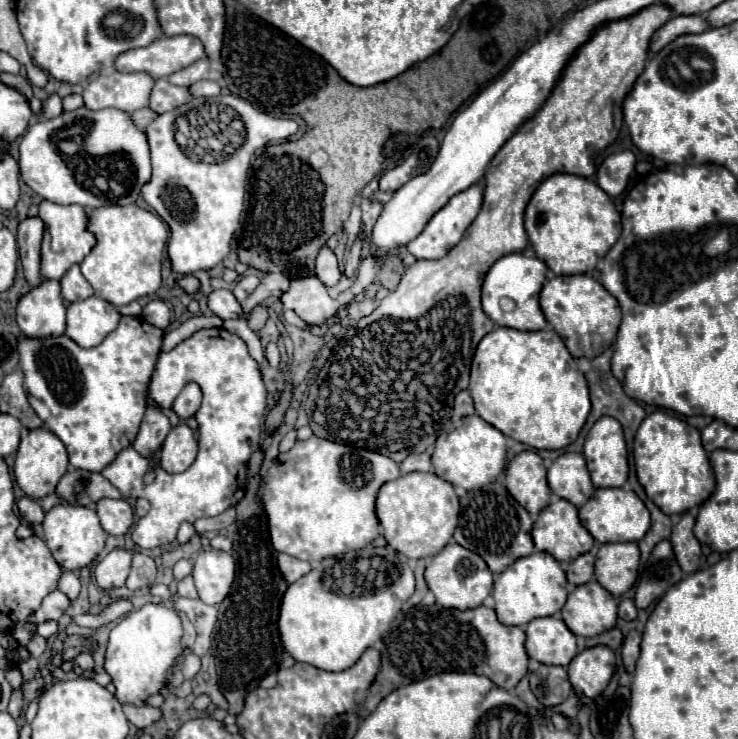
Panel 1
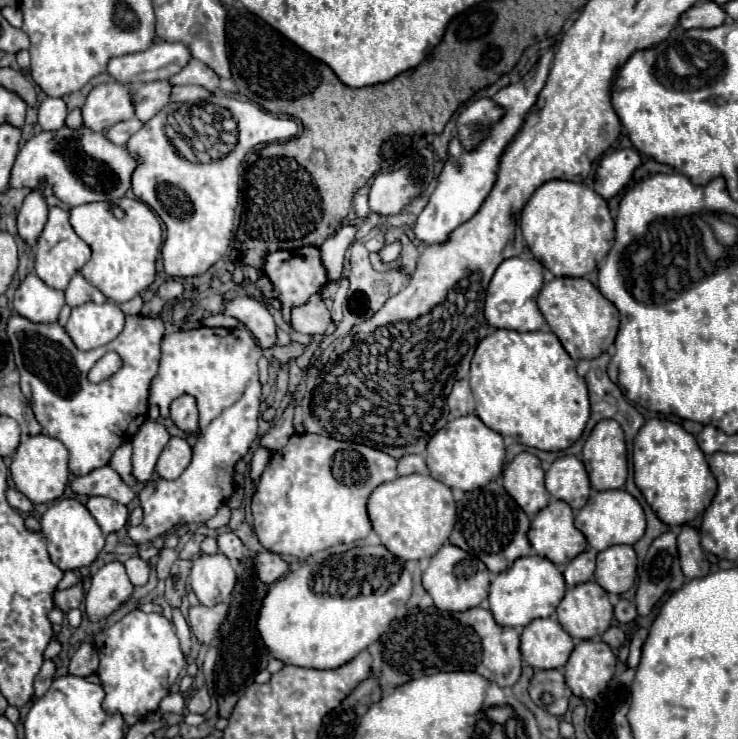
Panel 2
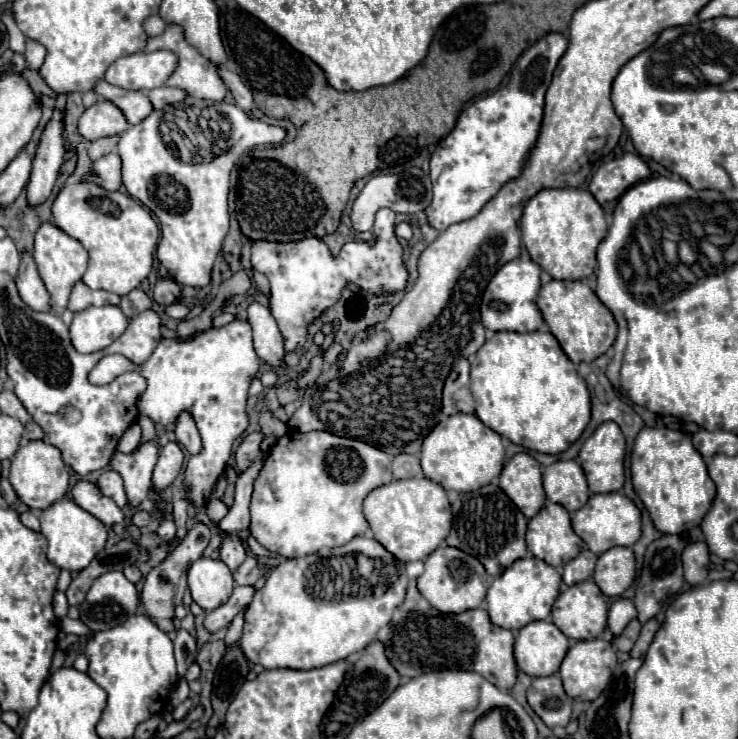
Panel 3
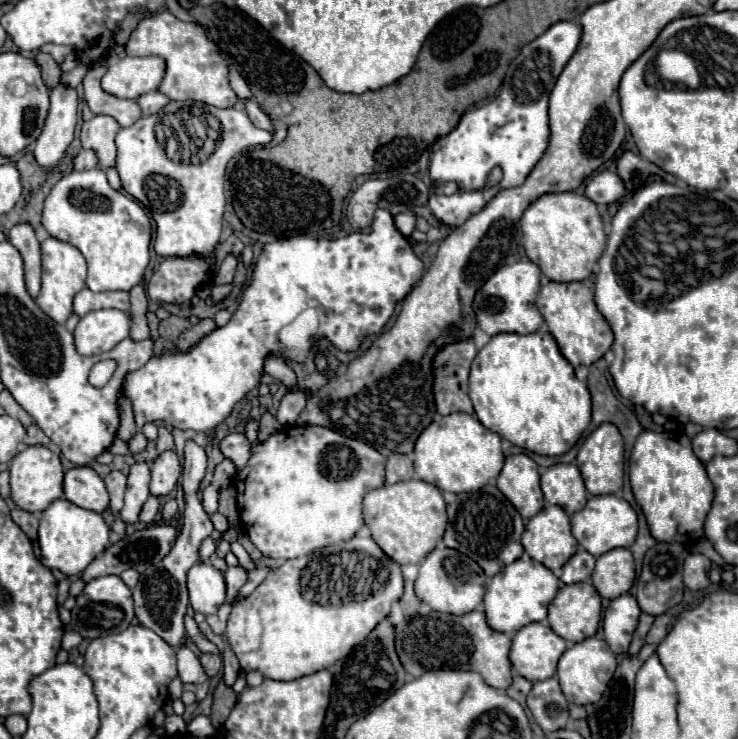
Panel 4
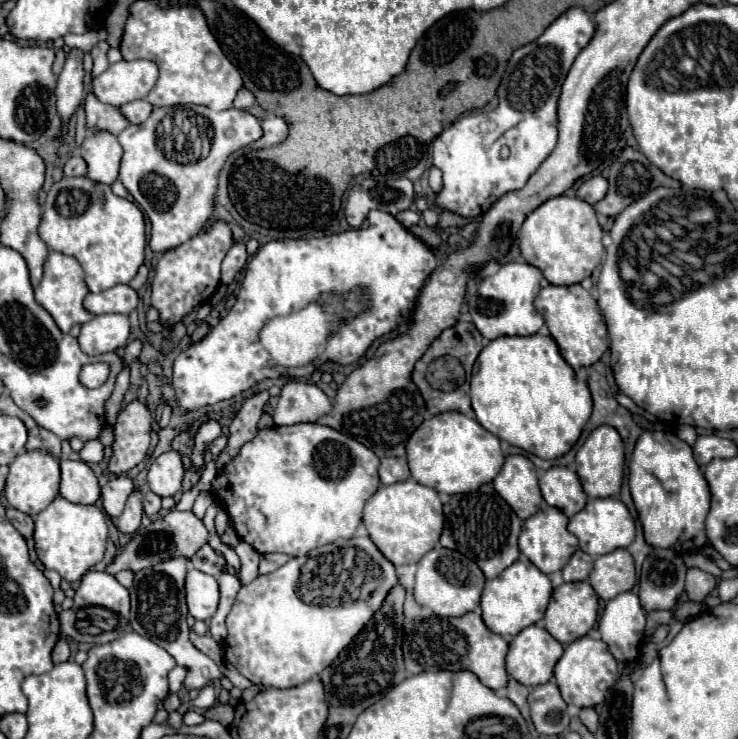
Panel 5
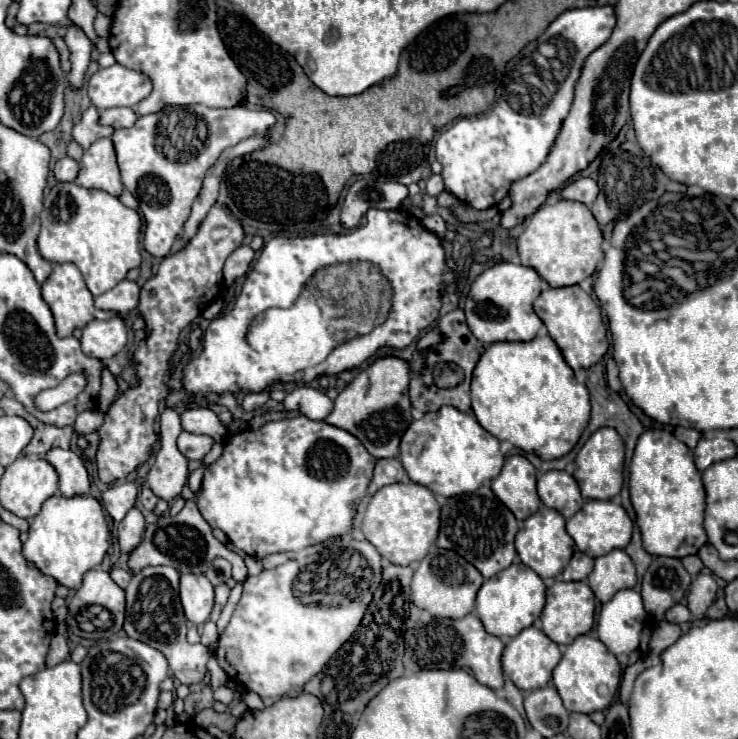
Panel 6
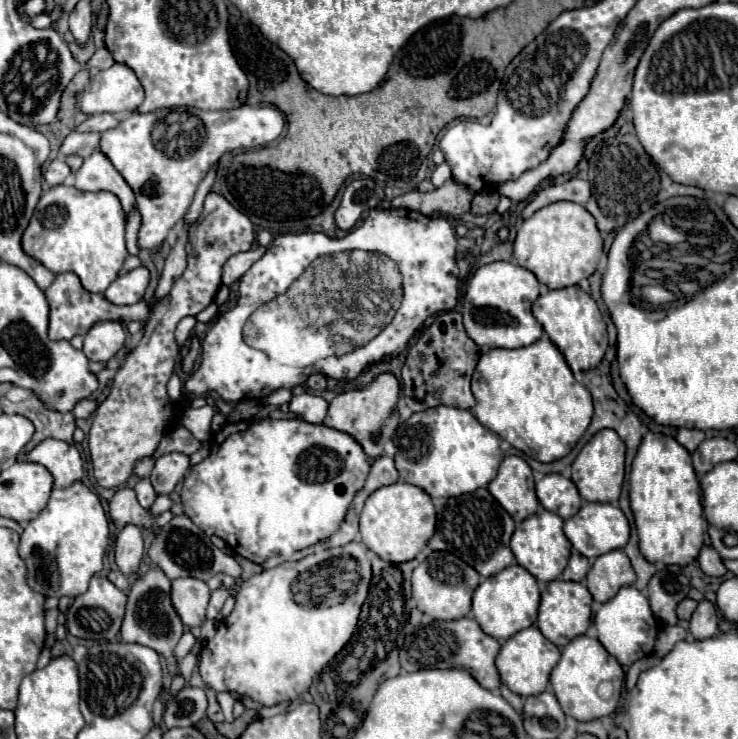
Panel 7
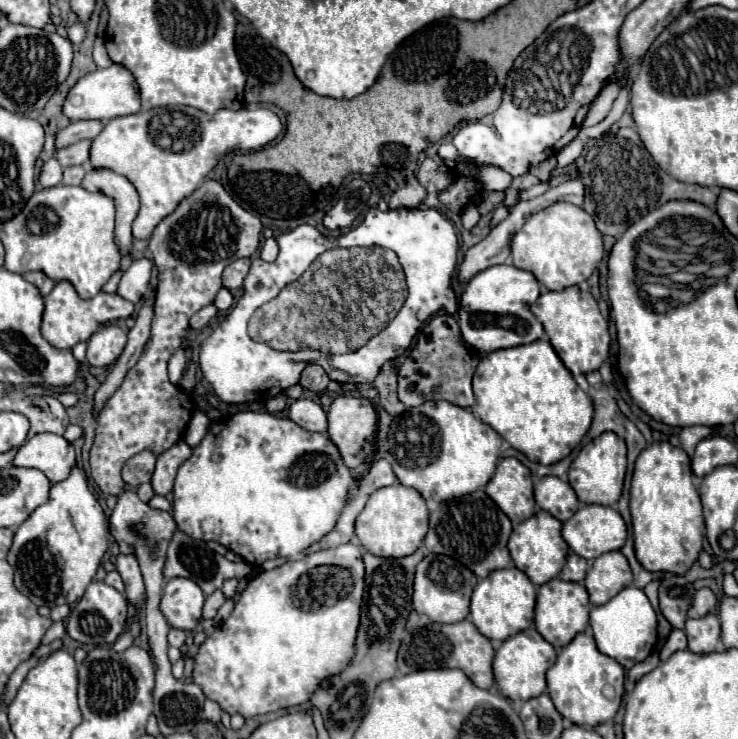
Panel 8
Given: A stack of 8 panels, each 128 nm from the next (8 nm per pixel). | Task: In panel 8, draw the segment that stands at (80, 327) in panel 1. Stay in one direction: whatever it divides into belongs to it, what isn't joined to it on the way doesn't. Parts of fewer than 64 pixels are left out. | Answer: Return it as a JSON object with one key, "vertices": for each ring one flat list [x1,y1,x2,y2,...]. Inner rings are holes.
{"vertices":[[104,326,88,340,86,360,90,362,90,366,110,366,122,354,126,342,128,334,120,326]]}

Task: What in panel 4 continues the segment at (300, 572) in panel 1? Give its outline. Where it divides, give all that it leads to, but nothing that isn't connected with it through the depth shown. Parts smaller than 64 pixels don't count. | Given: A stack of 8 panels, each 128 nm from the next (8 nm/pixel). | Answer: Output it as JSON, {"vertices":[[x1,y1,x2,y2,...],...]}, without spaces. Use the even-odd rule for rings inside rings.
{"vertices":[[234,566,234,568,228,568,224,572,224,578,226,578,226,604,232,604,236,600,236,594,240,592,240,588,244,586,246,582,246,570,240,568,240,566]]}

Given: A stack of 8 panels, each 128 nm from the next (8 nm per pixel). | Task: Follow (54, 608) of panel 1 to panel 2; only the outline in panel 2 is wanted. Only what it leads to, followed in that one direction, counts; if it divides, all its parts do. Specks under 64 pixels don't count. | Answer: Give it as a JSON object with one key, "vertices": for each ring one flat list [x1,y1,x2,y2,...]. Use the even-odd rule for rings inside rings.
{"vertices":[[80,580,78,584,62,590,62,592,60,592,60,590,54,592,54,604,56,604,64,614,70,612,72,608,80,608,82,598,84,598,84,584,82,584,82,580]]}

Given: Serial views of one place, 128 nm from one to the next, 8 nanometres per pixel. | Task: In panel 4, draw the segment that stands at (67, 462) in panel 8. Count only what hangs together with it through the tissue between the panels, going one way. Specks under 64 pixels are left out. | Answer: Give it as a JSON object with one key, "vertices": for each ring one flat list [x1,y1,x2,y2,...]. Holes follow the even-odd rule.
{"vertices":[[72,466,64,474,64,496,72,504,104,512,108,508,108,492,104,480,92,466]]}

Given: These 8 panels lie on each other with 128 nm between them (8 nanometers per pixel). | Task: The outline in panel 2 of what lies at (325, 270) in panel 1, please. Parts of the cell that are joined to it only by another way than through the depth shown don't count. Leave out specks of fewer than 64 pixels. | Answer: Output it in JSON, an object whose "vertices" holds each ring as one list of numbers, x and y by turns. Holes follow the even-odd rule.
{"vertices":[[346,224,344,228,340,228,336,234,332,234,322,246,320,246,320,254,322,254,322,262,324,268,328,272,328,280,338,280,340,272,342,272,342,262,344,262,344,254,348,250,348,246,354,242,358,228,354,224]]}

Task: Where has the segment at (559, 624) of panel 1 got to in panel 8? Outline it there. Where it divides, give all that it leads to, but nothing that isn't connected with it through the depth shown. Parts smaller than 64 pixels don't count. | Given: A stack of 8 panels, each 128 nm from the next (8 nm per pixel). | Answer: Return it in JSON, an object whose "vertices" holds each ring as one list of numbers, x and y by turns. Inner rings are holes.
{"vertices":[[534,628,522,630,516,636,502,642,494,656,494,680,502,696,510,700,538,698,546,692,546,670,556,662,556,650]]}

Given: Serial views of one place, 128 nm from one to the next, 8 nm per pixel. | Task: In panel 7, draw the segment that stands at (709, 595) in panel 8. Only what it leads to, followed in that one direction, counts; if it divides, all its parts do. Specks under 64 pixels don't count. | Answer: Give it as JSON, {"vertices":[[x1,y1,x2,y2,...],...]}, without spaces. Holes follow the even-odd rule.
{"vertices":[[686,598,684,602,680,602,680,606,678,606,678,610,676,610,678,618,680,618,680,620,690,620,692,612,696,610,696,606,698,606,698,602,696,602,696,600,692,600,692,598]]}

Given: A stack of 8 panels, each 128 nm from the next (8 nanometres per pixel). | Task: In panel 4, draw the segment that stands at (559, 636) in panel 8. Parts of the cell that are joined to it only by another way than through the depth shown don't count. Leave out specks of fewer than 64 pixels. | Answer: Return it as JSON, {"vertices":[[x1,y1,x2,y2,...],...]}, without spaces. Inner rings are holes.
{"vertices":[[588,582,568,584,558,590,548,606,550,628,566,642,580,642,596,634,602,614,602,598]]}

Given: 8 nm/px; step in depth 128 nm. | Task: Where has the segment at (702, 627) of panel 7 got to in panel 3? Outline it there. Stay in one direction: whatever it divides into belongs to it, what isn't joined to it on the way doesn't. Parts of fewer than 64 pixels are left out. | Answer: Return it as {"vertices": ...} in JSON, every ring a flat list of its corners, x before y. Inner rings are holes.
{"vertices":[[704,542,688,544,682,554,682,564,684,564,684,580,690,586,704,584,708,578,708,548]]}

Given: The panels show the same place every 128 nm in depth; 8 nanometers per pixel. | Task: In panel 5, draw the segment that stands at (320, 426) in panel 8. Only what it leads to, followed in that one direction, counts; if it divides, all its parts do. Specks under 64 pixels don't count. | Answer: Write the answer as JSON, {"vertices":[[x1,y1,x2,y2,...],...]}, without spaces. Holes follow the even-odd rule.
{"vertices":[[290,380,282,388,272,418,276,426,290,426,296,422,318,422,330,410,332,400,316,384]]}

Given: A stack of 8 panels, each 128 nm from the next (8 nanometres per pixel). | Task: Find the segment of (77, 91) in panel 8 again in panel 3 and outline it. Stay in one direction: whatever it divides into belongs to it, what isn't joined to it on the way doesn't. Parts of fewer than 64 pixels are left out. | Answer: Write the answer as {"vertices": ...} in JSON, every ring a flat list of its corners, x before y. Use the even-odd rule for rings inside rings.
{"vertices":[[156,50,156,52,138,52,138,54,130,54,124,58,118,58,108,70,104,80,112,86,120,86,124,90,152,90,162,86,168,76,174,72,176,68,176,54,168,52,168,50]]}

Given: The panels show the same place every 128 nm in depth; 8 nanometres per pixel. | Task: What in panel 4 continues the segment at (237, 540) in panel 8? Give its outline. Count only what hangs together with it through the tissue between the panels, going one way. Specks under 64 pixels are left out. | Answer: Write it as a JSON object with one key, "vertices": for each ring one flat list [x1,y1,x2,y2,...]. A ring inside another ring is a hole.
{"vertices":[[288,426,282,432,276,432,276,434,268,436,264,442,256,442,250,450,250,458,248,458,246,466,236,472,234,486,236,486,236,492,238,492,236,500,238,500,238,514,240,514,242,530,246,532,246,536,252,540,252,544,264,556,286,558,286,560,310,554,312,550,318,550,318,548,324,548,324,546,330,546,330,544,336,544,336,542,342,542,342,540,348,540,364,526,364,520,362,520,362,498,364,498,364,494,368,494,370,490,376,490,384,484,384,462,386,462,386,458,378,450,374,450,372,446,368,446,360,440,342,436,342,434,338,434,330,428,324,428,324,426]]}

